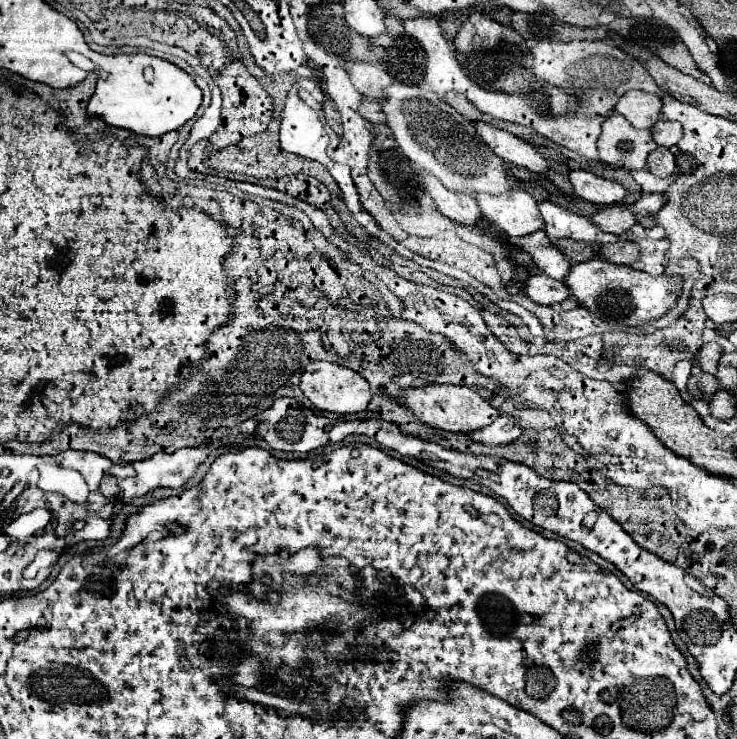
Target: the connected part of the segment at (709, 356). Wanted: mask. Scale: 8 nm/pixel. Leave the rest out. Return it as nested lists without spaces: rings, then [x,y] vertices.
[[[705,344],[695,356],[695,366],[699,366],[709,374],[715,374],[719,358],[721,358],[721,348],[717,344]]]

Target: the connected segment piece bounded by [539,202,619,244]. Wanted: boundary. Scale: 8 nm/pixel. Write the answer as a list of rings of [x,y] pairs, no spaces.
[[[541,202],[539,212],[545,222],[543,230],[551,240],[571,238],[571,240],[581,240],[581,242],[591,242],[591,244],[607,244],[607,242],[619,240],[615,234],[601,232],[595,224],[589,222],[589,218],[573,214],[557,204]]]

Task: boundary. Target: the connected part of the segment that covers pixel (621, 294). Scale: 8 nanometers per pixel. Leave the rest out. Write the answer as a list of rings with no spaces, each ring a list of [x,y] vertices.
[[[591,258],[579,264],[571,264],[571,270],[563,284],[571,296],[595,316],[607,322],[623,322],[629,326],[641,326],[661,318],[669,308],[675,306],[683,280],[677,276],[649,276],[629,266],[617,266],[601,258]]]

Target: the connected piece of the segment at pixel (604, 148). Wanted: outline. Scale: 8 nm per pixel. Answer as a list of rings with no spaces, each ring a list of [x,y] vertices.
[[[617,112],[607,116],[597,140],[599,158],[609,166],[621,166],[625,170],[643,170],[647,166],[647,154],[655,148],[657,144],[651,140],[649,130],[633,128]]]

